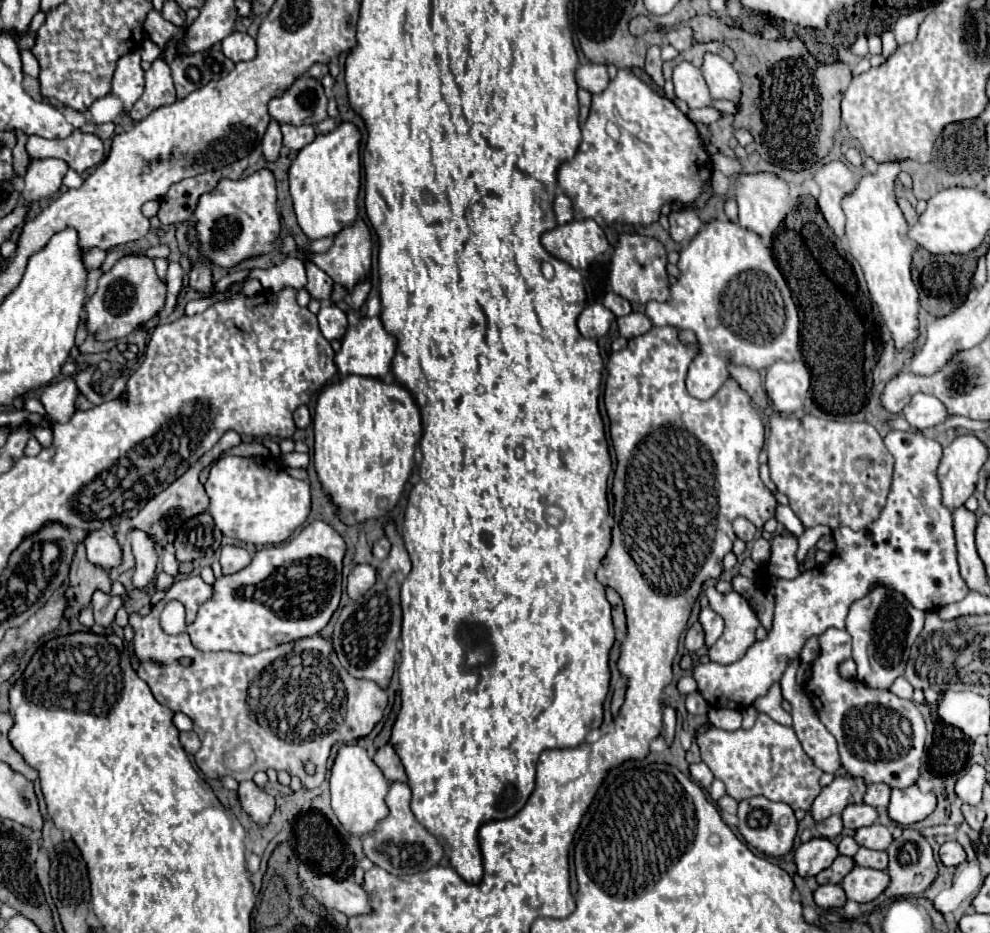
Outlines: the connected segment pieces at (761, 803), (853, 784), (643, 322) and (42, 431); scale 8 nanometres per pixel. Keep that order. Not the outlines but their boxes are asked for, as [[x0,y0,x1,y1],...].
[[739,796,797,858],[811,776,867,822],[617,312,653,338],[33,426,53,446]]

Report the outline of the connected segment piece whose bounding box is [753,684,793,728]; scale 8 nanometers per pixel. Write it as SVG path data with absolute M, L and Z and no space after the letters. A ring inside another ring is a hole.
M773 684L771 692L769 692L767 696L763 696L763 698L759 698L753 706L755 706L759 712L771 716L775 722L785 724L785 726L791 728L791 726L793 726L791 714L781 708L781 700L783 700L783 698L781 698L781 688L779 688L779 684Z

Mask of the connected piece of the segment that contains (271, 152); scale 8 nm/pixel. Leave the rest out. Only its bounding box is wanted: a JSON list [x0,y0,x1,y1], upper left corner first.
[263,122,283,160]

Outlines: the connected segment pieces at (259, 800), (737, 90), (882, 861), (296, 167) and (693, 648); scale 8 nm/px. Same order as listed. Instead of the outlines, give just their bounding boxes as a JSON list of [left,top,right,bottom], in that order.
[[237,780,275,826],[701,54,741,102],[853,848,889,870],[289,122,361,240],[685,622,705,654]]

